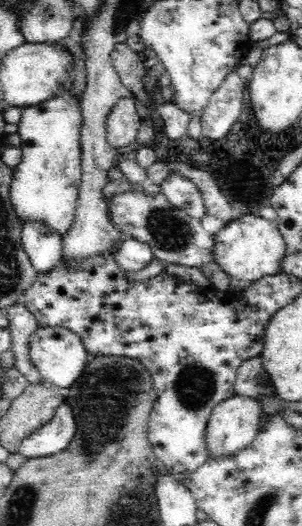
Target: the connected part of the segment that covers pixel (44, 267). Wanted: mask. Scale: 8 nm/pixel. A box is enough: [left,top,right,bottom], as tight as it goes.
[21,222,63,272]

